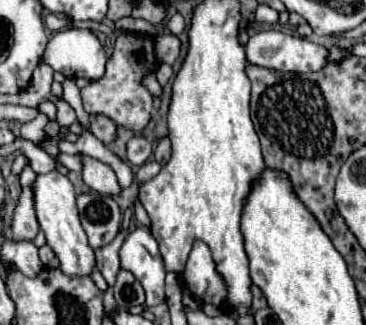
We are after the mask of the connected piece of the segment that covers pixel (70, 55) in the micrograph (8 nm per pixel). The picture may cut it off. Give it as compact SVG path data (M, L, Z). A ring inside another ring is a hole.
M63 29L49 39L43 63L65 77L87 77L95 81L105 73L107 53L93 31Z

